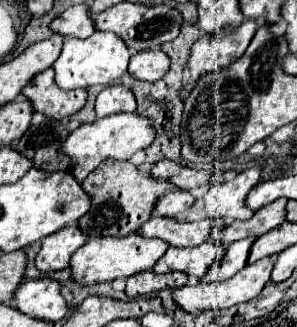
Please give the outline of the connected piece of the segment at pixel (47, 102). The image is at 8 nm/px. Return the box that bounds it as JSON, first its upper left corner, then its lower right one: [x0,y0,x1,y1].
[23,68,87,120]

